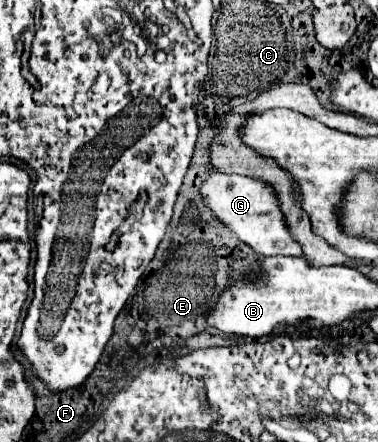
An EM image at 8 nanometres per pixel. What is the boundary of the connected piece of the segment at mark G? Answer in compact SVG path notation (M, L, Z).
M215 171L209 175L209 179L203 181L201 193L205 205L259 255L303 257L301 245L293 239L293 235L289 235L289 227L285 223L285 217L281 215L277 191L271 183L265 183L263 179L247 179L245 175L225 175Z

